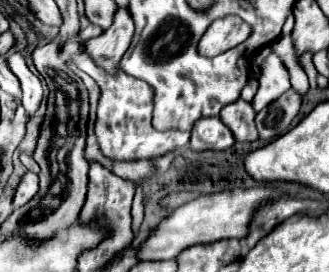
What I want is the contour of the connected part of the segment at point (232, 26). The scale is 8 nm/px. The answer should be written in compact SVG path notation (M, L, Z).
M227 16L215 20L200 39L200 54L202 56L216 56L222 54L226 48L234 48L242 38L251 34L252 28L246 26L237 16Z

